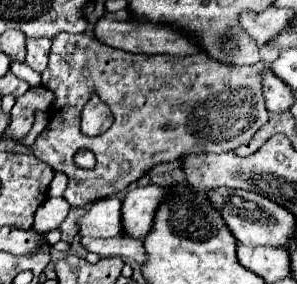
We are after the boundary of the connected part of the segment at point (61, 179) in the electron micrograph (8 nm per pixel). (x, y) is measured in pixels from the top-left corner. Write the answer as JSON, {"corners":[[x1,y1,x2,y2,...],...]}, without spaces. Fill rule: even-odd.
{"corners":[[55,172,54,178,47,192,49,197,62,197,68,186,68,177,62,172]]}

